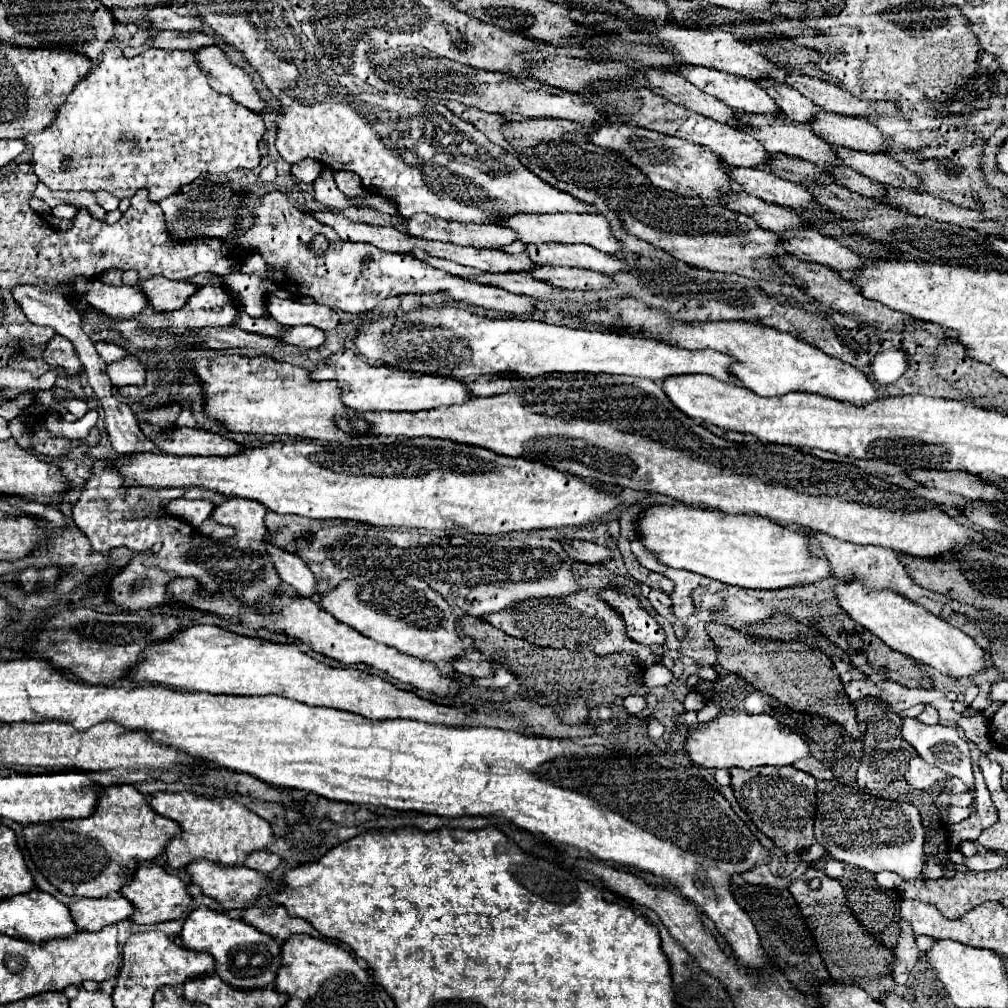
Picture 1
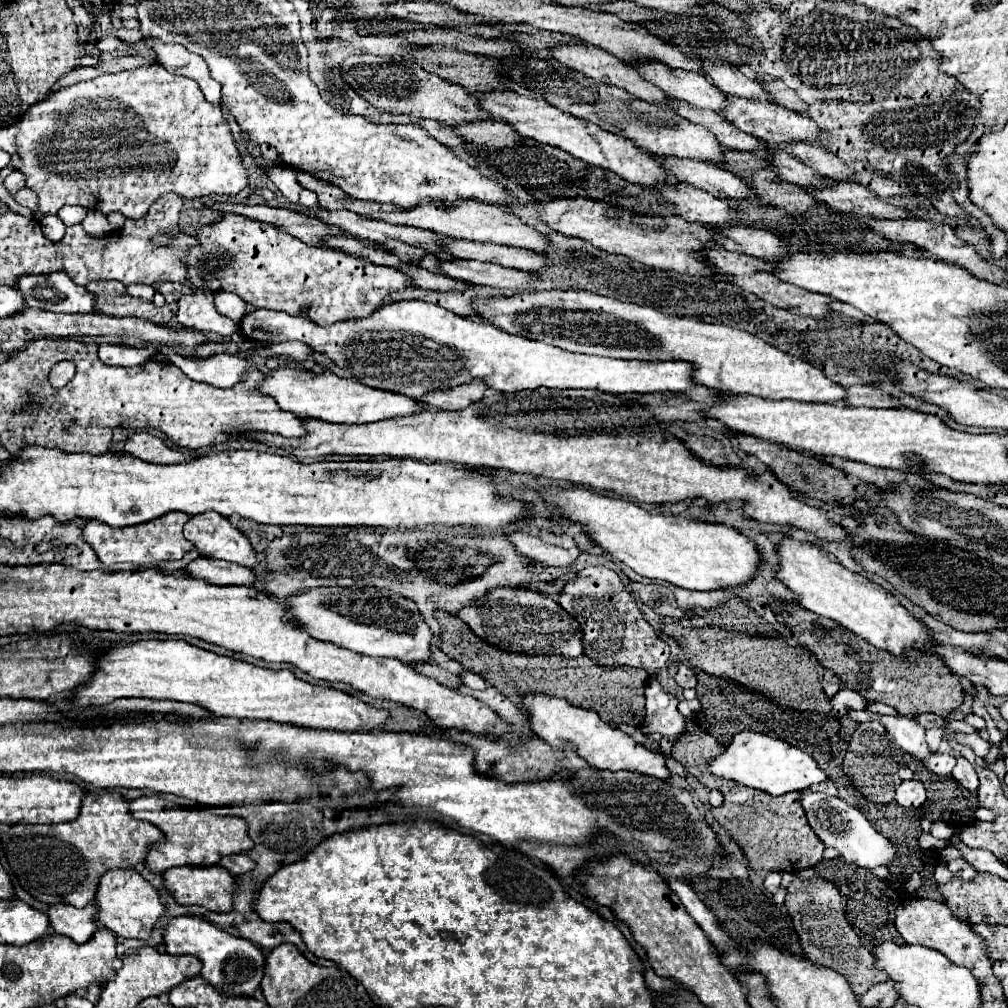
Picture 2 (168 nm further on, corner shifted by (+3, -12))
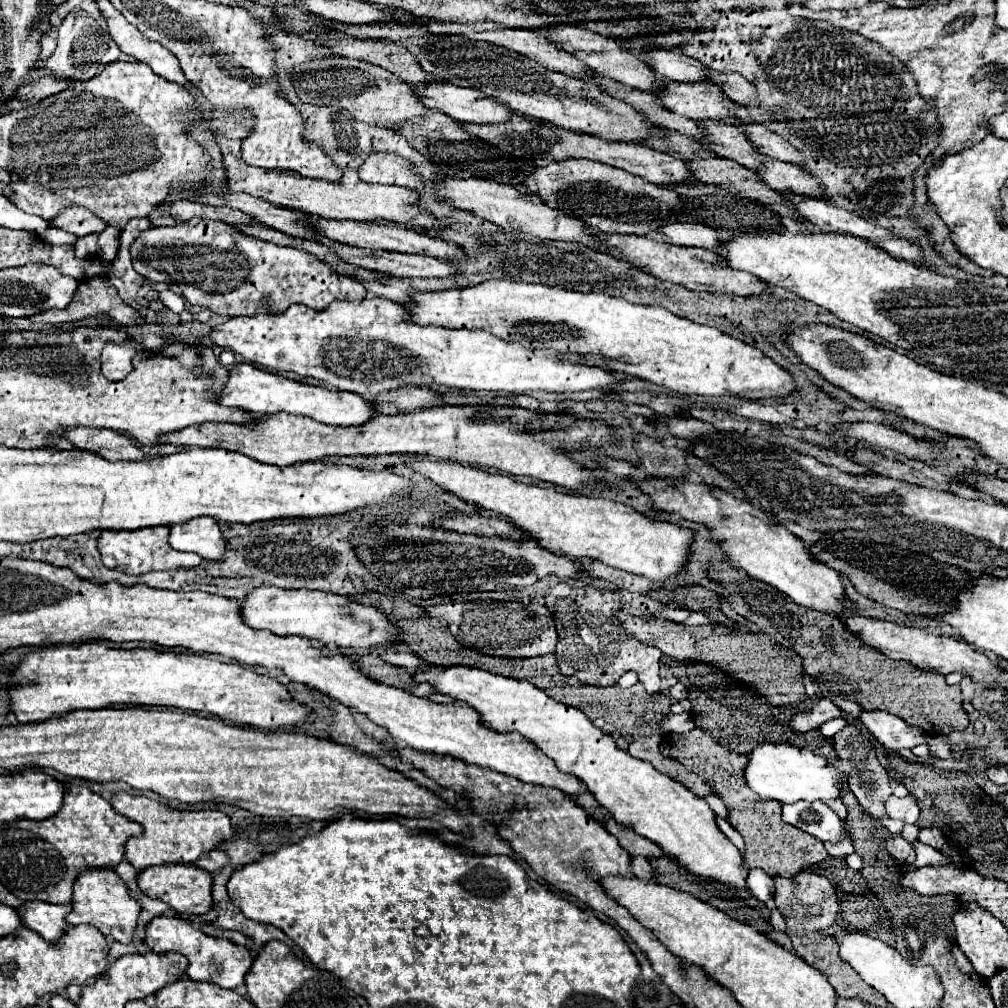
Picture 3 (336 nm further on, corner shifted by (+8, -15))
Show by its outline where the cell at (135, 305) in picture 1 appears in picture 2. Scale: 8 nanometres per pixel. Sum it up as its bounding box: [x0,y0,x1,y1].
[14,272,94,312]

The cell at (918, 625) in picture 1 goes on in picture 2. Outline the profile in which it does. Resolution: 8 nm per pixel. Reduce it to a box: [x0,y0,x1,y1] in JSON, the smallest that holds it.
[768,532,932,656]

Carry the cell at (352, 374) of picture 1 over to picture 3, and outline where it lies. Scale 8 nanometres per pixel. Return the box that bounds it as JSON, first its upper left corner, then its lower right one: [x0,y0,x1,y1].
[221,363,377,425]

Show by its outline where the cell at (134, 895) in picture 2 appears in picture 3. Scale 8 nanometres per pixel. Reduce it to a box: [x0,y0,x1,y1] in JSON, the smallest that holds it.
[67,869,141,943]

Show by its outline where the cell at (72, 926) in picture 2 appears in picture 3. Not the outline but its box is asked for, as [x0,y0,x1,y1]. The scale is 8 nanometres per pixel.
[19,901,71,941]

